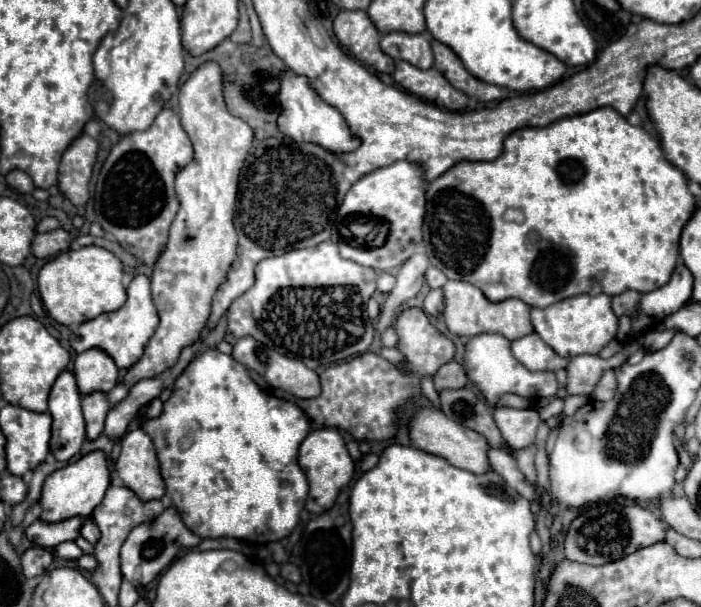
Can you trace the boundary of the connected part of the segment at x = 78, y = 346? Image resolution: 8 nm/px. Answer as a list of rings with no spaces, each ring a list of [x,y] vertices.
[[[134,275],[128,285],[128,301],[118,311],[102,313],[78,325],[70,335],[70,345],[76,353],[90,347],[106,349],[106,353],[114,357],[114,363],[120,369],[128,369],[130,365],[134,365],[134,361],[138,361],[138,357],[142,357],[142,349],[146,341],[152,337],[152,333],[156,331],[156,327],[158,327],[158,311],[152,301],[150,279],[146,275]]]

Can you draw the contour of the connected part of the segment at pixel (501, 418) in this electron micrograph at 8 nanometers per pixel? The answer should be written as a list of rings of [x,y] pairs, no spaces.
[[[496,407],[494,421],[510,445],[510,449],[524,449],[534,443],[536,429],[540,425],[540,413],[536,409],[512,409],[512,407]]]

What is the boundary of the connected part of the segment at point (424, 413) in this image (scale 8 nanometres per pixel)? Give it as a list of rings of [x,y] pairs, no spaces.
[[[432,405],[420,407],[410,417],[408,429],[410,429],[410,441],[416,449],[422,449],[426,453],[444,457],[452,465],[456,465],[460,469],[466,469],[466,471],[472,471],[472,473],[486,473],[490,469],[490,465],[486,461],[486,449],[490,447],[488,441],[480,433],[474,433],[472,429],[466,429],[464,425],[458,425],[456,421],[450,421],[442,413],[442,409],[436,409]]]

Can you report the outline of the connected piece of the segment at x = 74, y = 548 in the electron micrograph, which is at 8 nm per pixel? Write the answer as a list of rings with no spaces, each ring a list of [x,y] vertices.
[[[64,541],[56,547],[56,555],[62,559],[78,559],[82,555],[82,549],[74,541]]]

